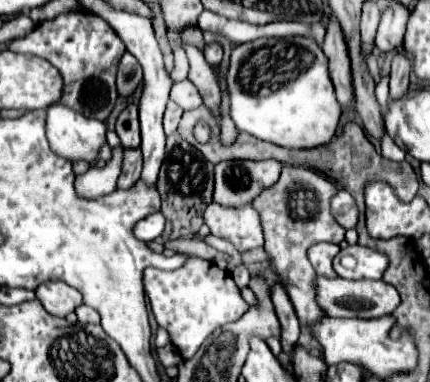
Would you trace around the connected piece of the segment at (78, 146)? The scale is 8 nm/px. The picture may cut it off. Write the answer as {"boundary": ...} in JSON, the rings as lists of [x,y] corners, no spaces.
{"boundary":[[[61,102],[47,108],[47,140],[55,154],[71,162],[95,162],[105,140],[105,124],[95,118],[85,118]]]}

